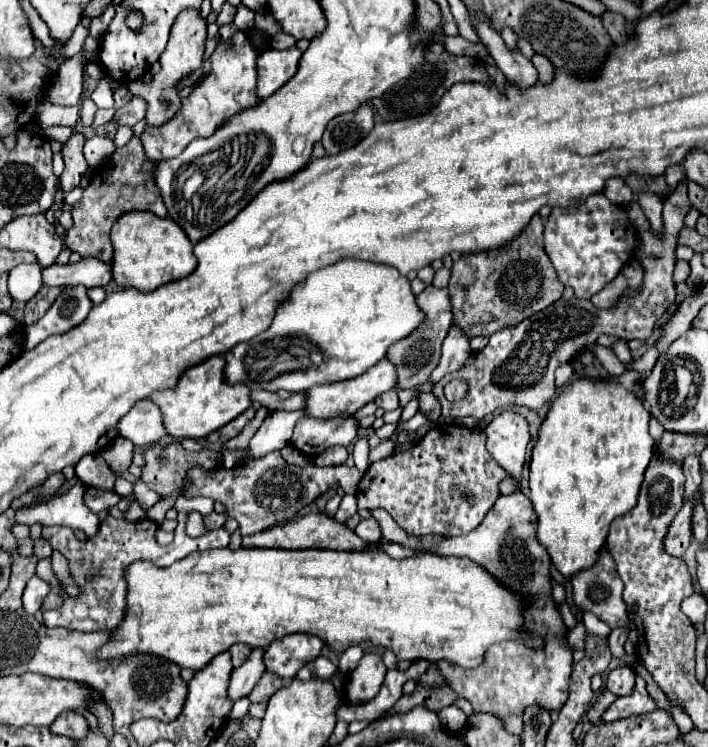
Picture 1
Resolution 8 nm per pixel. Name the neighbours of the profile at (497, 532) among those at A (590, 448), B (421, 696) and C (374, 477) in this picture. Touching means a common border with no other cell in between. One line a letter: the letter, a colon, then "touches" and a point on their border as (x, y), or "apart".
A: touches (536, 530)
B: touches (452, 689)
C: touches (476, 526)

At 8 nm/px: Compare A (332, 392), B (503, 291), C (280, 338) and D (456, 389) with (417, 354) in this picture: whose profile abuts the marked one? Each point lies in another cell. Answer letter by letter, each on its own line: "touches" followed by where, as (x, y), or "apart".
A: touches (395, 370)
B: touches (451, 304)
C: touches (415, 329)
D: apart

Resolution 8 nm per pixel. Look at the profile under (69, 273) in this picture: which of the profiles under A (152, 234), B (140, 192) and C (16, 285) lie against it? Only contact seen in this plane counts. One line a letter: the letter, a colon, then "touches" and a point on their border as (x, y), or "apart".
A: touches (111, 271)
B: touches (98, 258)
C: touches (42, 276)

